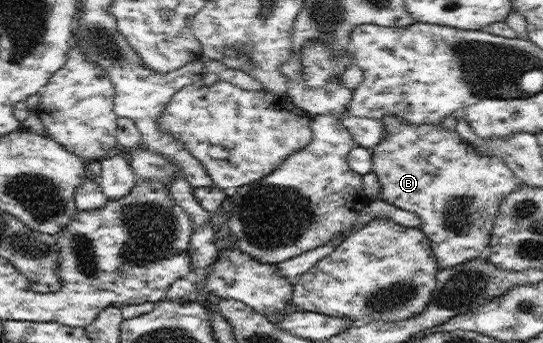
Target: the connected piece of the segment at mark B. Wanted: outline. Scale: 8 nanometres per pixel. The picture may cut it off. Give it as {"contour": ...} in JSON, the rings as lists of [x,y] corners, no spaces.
{"contour":[[[396,115],[383,116],[381,121],[388,132],[382,142],[371,149],[371,171],[377,176],[381,188],[379,198],[419,216],[420,229],[430,241],[439,271],[484,255],[501,204],[519,188],[520,181],[510,167],[499,156],[481,155],[472,145],[460,140],[456,130],[446,130],[442,122],[412,126]]]}

